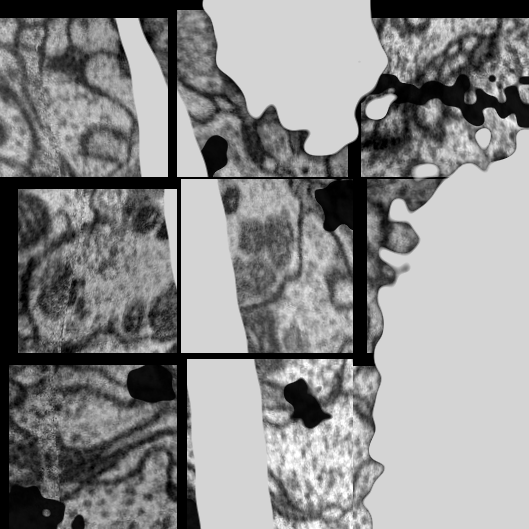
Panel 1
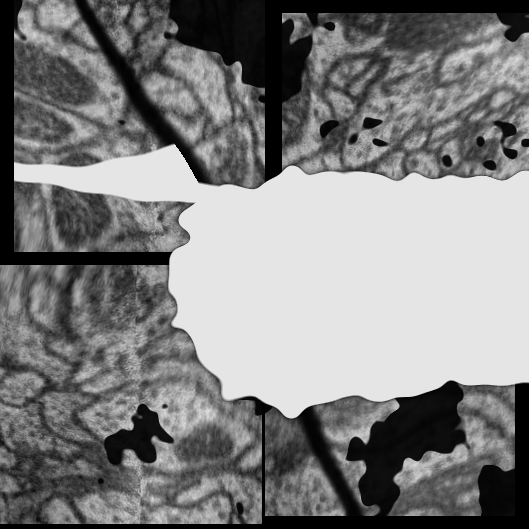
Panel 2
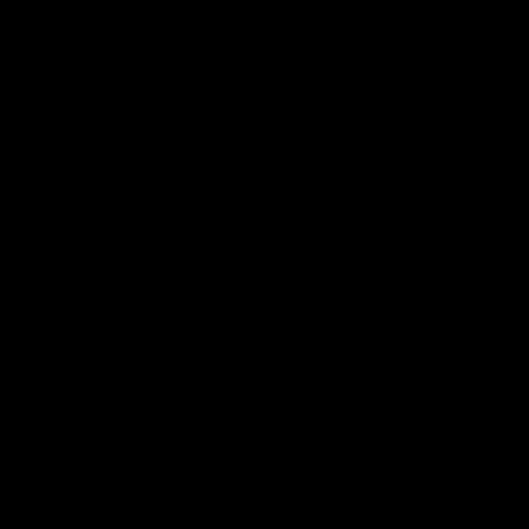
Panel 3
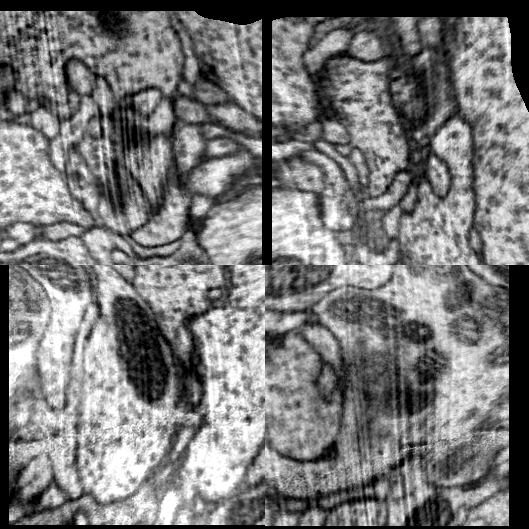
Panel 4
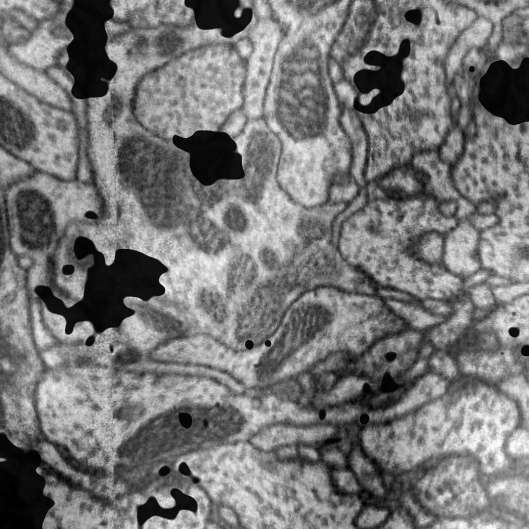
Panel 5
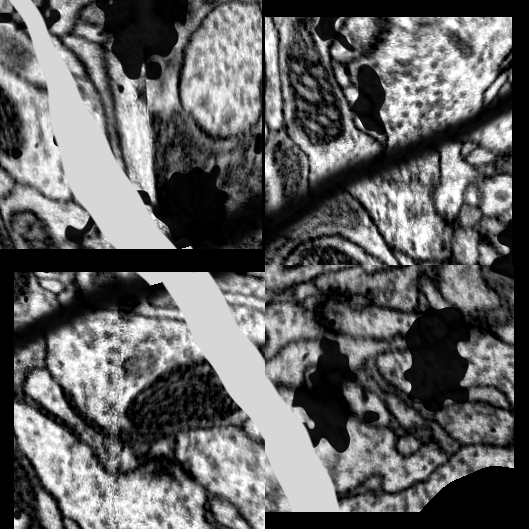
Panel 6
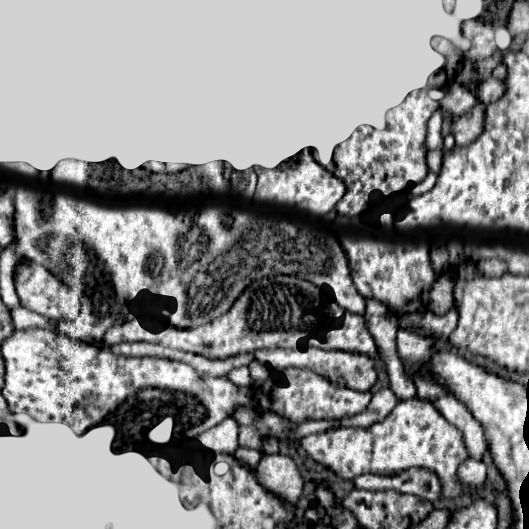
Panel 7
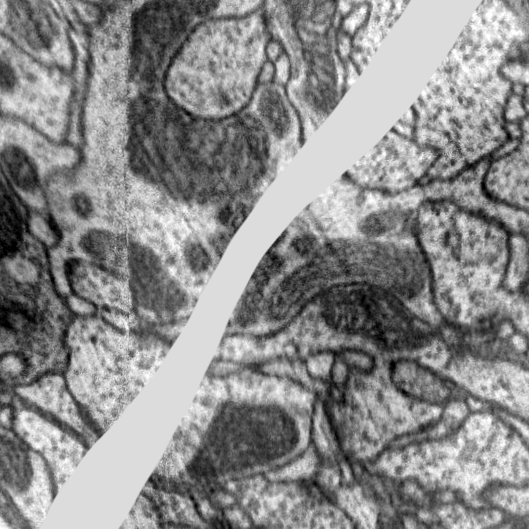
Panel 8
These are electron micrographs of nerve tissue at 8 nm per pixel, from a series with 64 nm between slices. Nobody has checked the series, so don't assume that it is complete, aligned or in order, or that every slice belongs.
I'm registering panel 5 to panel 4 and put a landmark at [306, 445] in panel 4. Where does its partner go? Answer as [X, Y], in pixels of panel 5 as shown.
[140, 102]

